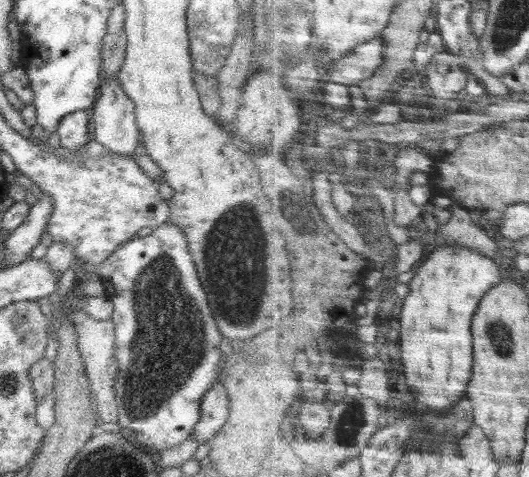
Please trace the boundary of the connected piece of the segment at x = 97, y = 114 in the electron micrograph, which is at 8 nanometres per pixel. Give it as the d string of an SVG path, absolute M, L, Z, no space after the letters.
M103 79L99 93L100 96L98 96L96 104L93 105L90 111L90 123L94 138L104 148L107 148L110 154L118 156L134 154L136 146L141 144L141 134L137 128L132 100L129 100L128 95L122 92L118 80L108 80L108 82L105 82Z

